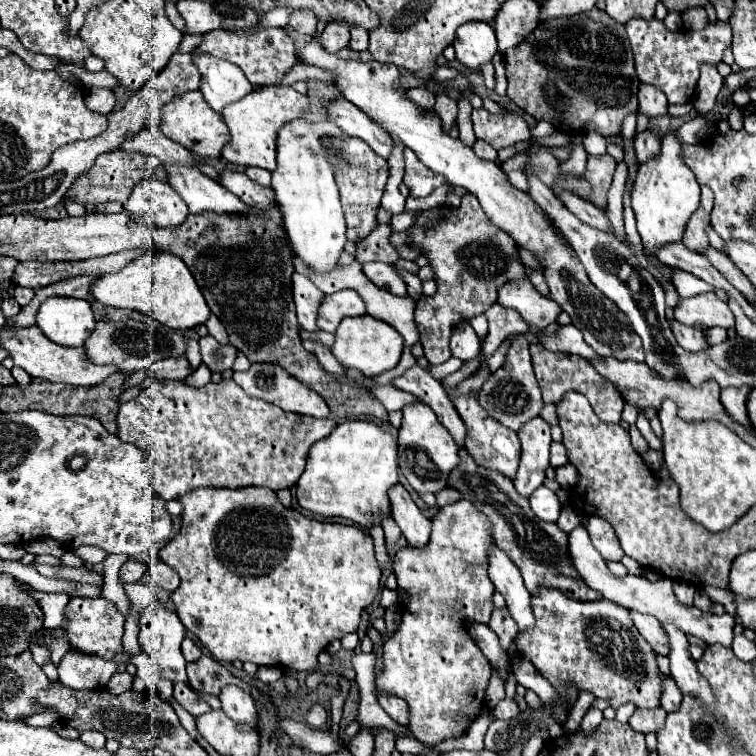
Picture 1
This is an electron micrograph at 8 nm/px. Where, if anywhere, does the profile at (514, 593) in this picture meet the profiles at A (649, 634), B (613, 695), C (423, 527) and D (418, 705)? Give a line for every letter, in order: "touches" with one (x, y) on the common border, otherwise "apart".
A: apart
B: touches (533, 615)
C: apart
D: touches (488, 569)

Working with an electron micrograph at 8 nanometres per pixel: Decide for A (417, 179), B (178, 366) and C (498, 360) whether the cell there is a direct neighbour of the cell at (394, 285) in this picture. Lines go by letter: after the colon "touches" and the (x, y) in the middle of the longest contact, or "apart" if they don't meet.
A: apart
B: apart
C: apart

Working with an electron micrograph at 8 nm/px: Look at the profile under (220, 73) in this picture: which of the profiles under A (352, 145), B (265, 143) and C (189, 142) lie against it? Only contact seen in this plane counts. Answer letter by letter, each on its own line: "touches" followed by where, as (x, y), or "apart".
A: apart
B: touches (237, 100)
C: touches (208, 103)

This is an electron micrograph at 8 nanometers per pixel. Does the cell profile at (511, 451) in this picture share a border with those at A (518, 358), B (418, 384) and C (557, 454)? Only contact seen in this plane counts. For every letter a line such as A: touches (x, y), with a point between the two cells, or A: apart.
A: touches (493, 416)
B: touches (461, 419)
C: apart

